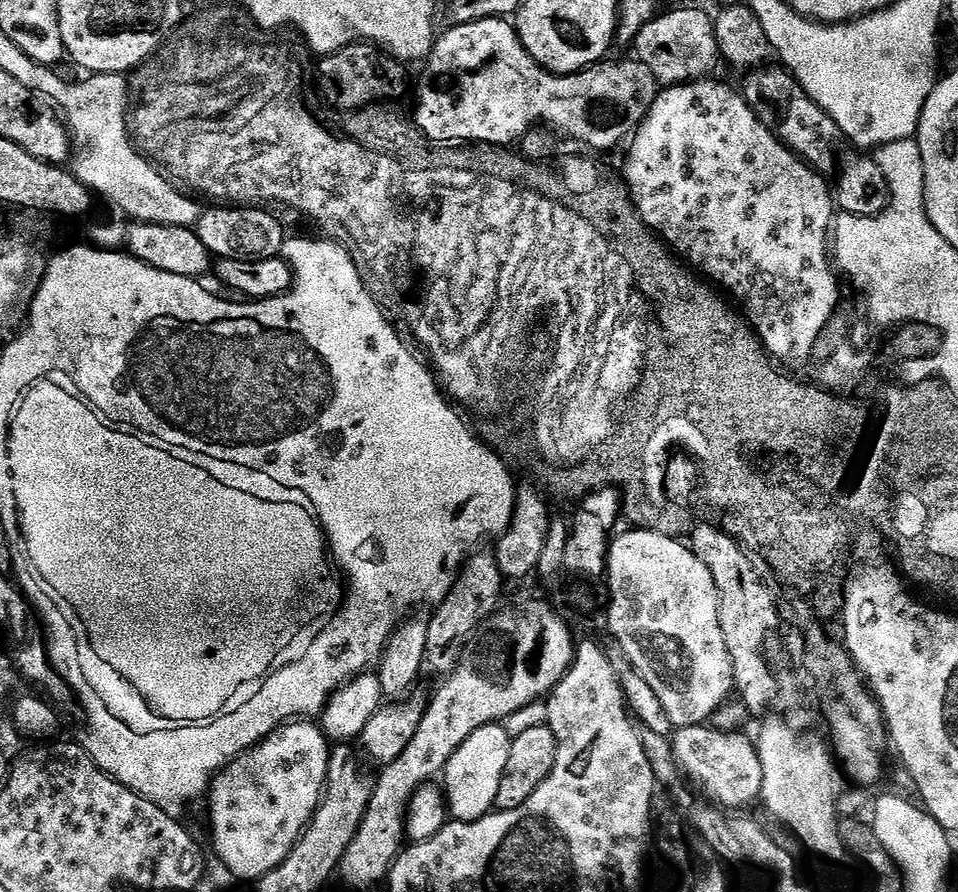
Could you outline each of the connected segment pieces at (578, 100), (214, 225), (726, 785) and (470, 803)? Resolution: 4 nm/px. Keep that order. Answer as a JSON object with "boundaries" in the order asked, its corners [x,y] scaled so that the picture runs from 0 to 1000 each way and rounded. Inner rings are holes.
{"boundaries":[[[[526,20],[476,27],[469,36],[462,36],[452,48],[451,61],[445,68],[447,95],[438,103],[432,129],[434,142],[459,164],[471,163],[471,157],[534,164],[538,157],[539,160],[546,158],[549,149],[561,141],[577,139],[587,151],[614,166],[635,170],[650,157],[651,160],[659,158],[687,107],[683,83],[663,65],[647,67],[644,72],[619,72],[609,81],[596,81],[590,85],[572,81],[547,55],[538,30]]],[[[221,231],[218,235],[210,237],[208,247],[203,254],[207,267],[211,267],[211,276],[221,284],[222,288],[231,291],[277,291],[292,287],[296,281],[299,263],[296,256],[280,238],[275,238],[271,231]]],[[[730,812],[729,814],[716,814],[703,820],[699,831],[701,834],[701,849],[706,852],[707,862],[714,865],[736,888],[738,896],[744,902],[751,904],[756,908],[772,908],[786,896],[792,893],[795,883],[795,854],[789,843],[789,835],[786,826],[777,825],[776,820],[770,821],[751,821],[742,814]]],[[[521,811],[504,812],[470,850],[461,867],[461,882],[468,899],[468,908],[473,920],[502,919],[515,909],[520,877],[524,877],[524,863],[528,863],[528,850],[532,850],[535,828]]]]}

